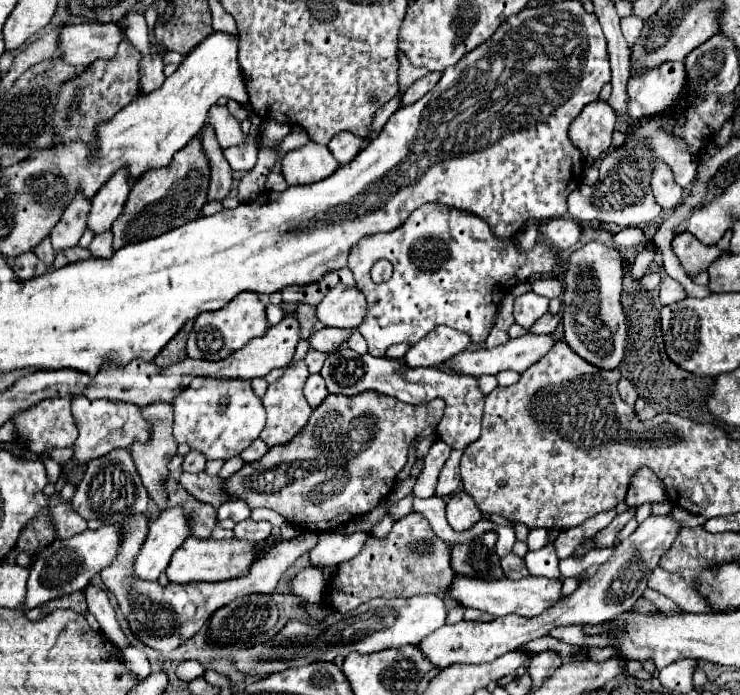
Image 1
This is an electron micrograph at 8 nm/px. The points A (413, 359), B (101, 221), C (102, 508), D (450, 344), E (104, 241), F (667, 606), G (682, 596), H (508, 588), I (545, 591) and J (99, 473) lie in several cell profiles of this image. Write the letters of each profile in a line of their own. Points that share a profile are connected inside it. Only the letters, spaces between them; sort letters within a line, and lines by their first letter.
A D
B
C J
E
F
G
H I

